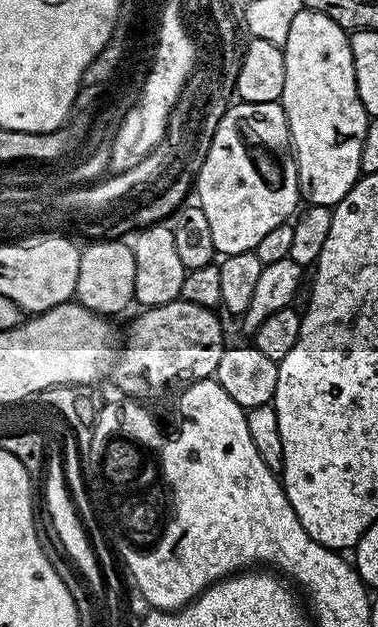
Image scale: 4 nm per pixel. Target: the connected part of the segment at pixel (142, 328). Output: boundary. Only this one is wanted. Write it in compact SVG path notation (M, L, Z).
M178 298L173 303L149 307L139 313L141 315L128 327L128 340L125 343L123 340L122 354L118 359L121 396L137 401L148 401L151 395L156 395L159 391L168 391L171 387L184 389L198 381L215 376L218 361L222 361L226 340L224 340L224 327L220 324L217 312L213 308L194 305L190 301Z

